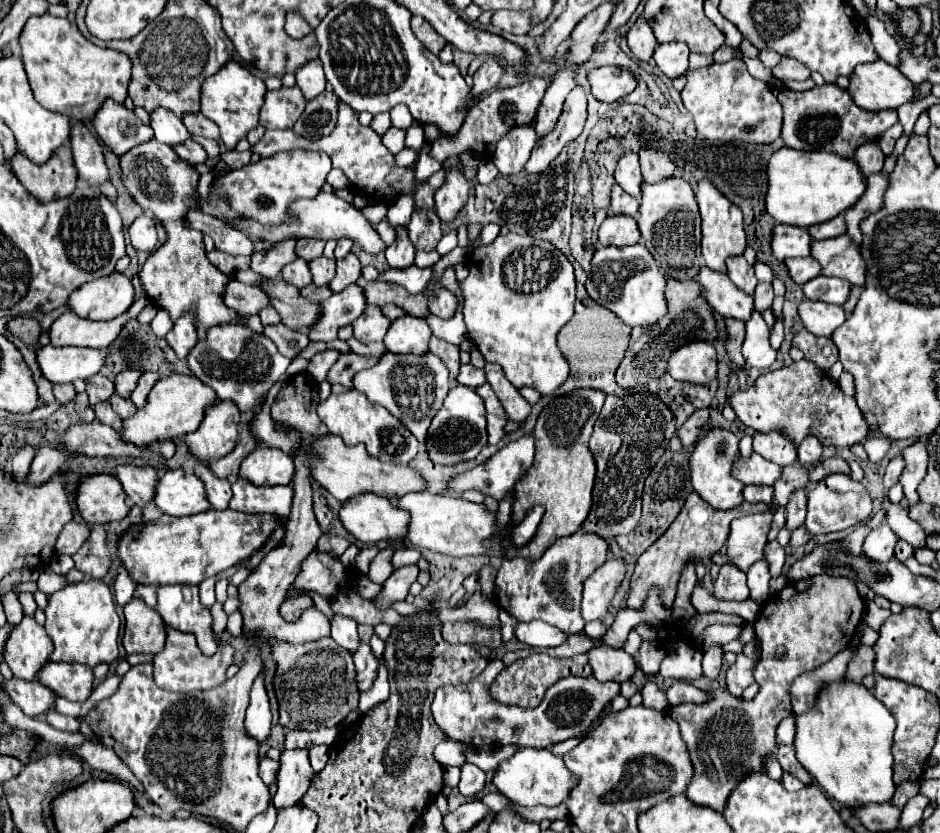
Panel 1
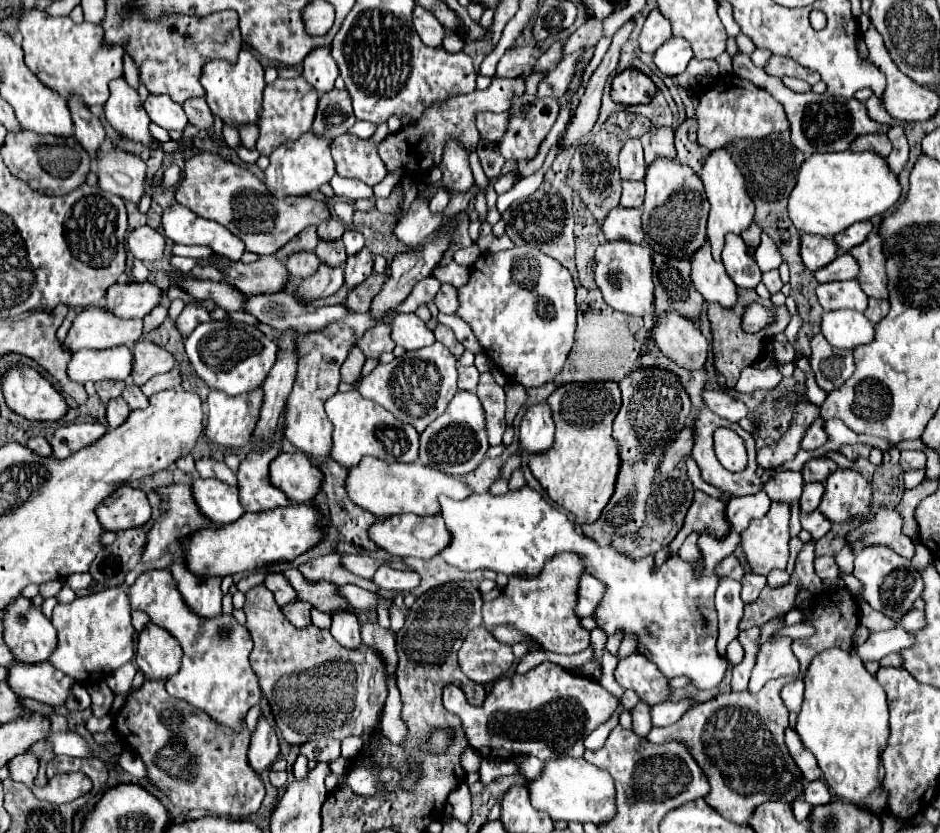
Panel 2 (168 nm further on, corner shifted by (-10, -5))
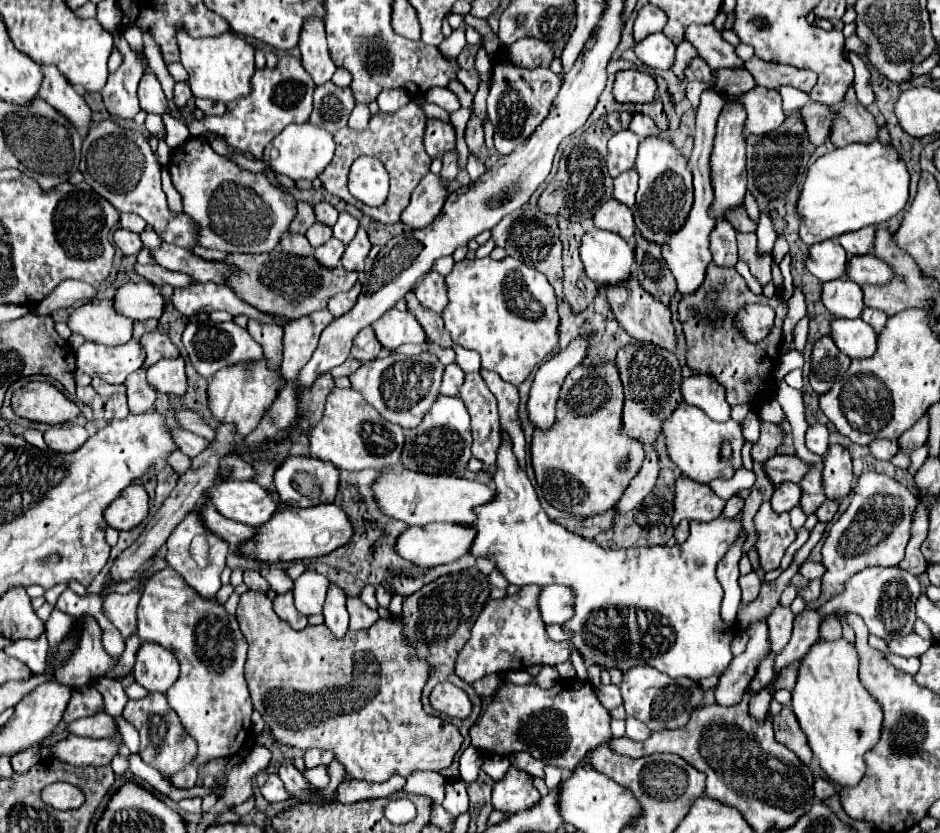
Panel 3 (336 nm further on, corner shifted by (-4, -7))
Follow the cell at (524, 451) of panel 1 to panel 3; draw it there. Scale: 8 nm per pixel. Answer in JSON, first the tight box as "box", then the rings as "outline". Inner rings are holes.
{"box":[526,339,588,431],"outline":[[[576,339],[568,345],[568,349],[554,355],[536,371],[536,377],[530,389],[530,399],[526,403],[528,419],[534,425],[534,429],[548,431],[548,427],[552,427],[554,405],[558,399],[560,383],[564,381],[566,373],[584,359],[586,349],[588,349],[588,343],[584,339]]]}

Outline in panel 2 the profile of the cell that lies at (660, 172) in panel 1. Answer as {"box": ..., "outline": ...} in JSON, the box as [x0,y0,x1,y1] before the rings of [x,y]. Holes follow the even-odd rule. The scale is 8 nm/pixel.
{"box":[640,127,676,165],"outline":[[[652,127],[640,137],[644,145],[644,159],[650,165],[658,157],[676,157],[674,149],[674,127]]]}

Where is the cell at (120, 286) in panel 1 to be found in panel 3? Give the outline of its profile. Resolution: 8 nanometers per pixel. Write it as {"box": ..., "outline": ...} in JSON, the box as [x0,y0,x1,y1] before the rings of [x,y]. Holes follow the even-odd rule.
{"box":[114,281,166,321],"outline":[[[148,281],[140,283],[126,283],[116,289],[114,295],[114,309],[130,317],[134,321],[146,321],[146,319],[158,319],[162,315],[166,301],[160,293],[160,289]]]}

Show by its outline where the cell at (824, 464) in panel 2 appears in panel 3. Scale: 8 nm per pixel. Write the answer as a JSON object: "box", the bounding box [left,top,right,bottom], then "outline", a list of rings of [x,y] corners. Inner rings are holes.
{"box":[764,455,810,487],"outline":[[[774,455],[764,463],[768,477],[778,487],[782,481],[800,483],[800,479],[810,471],[810,463],[804,463],[796,455]]]}

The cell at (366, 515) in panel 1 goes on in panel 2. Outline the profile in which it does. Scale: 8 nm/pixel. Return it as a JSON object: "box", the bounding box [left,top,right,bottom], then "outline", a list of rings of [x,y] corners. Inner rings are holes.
{"box":[370,515,450,559],"outline":[[[402,515],[402,517],[388,517],[378,519],[370,527],[370,539],[378,543],[378,547],[386,549],[390,555],[398,557],[420,557],[432,559],[438,555],[446,545],[450,545],[450,531],[446,529],[442,517],[418,517],[418,515]]]}

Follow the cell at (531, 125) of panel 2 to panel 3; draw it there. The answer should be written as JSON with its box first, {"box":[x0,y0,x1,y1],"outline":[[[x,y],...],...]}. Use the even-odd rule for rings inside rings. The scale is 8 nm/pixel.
{"box":[488,53,560,155],"outline":[[[502,53],[494,59],[494,79],[488,93],[488,117],[494,123],[494,147],[500,155],[512,153],[546,119],[560,85],[560,77],[546,67],[518,69],[506,63]]]}

